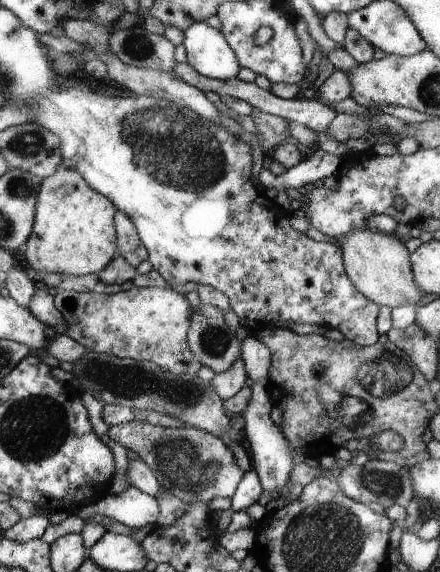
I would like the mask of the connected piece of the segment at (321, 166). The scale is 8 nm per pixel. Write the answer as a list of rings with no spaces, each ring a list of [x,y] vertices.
[[[321,148],[317,149],[313,156],[305,158],[298,165],[287,169],[281,175],[274,175],[269,169],[258,168],[257,181],[265,189],[276,187],[278,189],[296,188],[303,191],[310,188],[317,180],[325,180],[329,176],[337,174],[342,159],[330,155]]]

